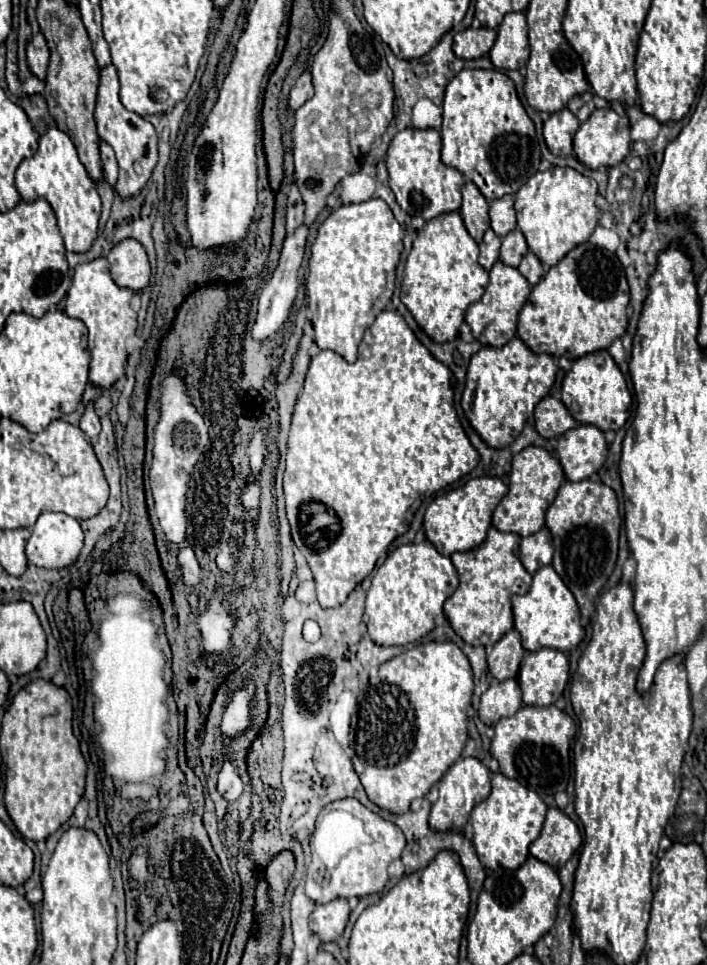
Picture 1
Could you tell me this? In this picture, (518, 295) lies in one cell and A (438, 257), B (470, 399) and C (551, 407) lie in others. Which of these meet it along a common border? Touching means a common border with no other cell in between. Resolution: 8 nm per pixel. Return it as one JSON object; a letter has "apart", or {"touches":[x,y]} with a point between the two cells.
{"A":{"touches":[479,298]},"B":{"touches":[499,346]},"C":"apart"}

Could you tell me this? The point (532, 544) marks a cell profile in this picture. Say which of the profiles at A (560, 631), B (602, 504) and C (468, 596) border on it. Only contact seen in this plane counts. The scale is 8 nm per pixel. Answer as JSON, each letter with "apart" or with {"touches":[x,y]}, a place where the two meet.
{"A":{"touches":[540,568]},"B":{"touches":[552,543]},"C":{"touches":[520,559]}}

